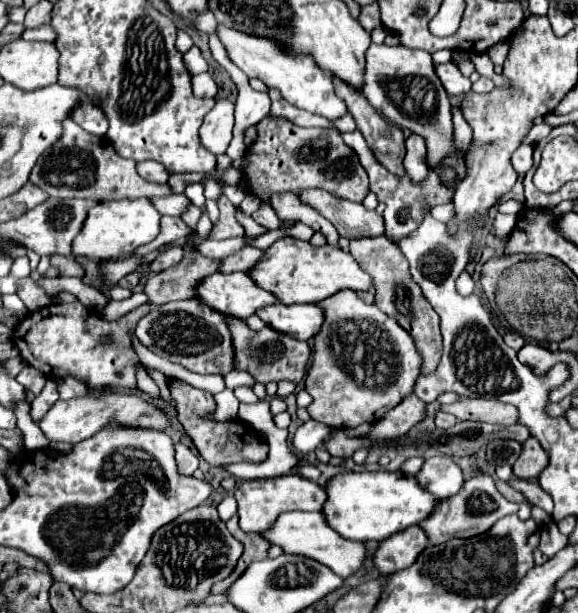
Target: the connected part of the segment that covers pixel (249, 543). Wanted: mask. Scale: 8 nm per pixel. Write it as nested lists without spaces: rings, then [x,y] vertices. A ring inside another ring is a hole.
[[[234,514],[228,522],[226,522],[228,530],[230,532],[238,532],[238,540],[244,544],[244,554],[242,558],[238,560],[238,566],[236,570],[230,574],[230,578],[226,578],[224,582],[220,582],[218,586],[214,586],[212,594],[222,594],[224,590],[228,590],[230,584],[234,584],[244,572],[246,568],[254,562],[254,560],[264,560],[268,558],[268,548],[270,548],[270,542],[266,538],[262,538],[262,534],[254,534],[254,532],[244,532],[240,526],[238,526],[238,514]]]

